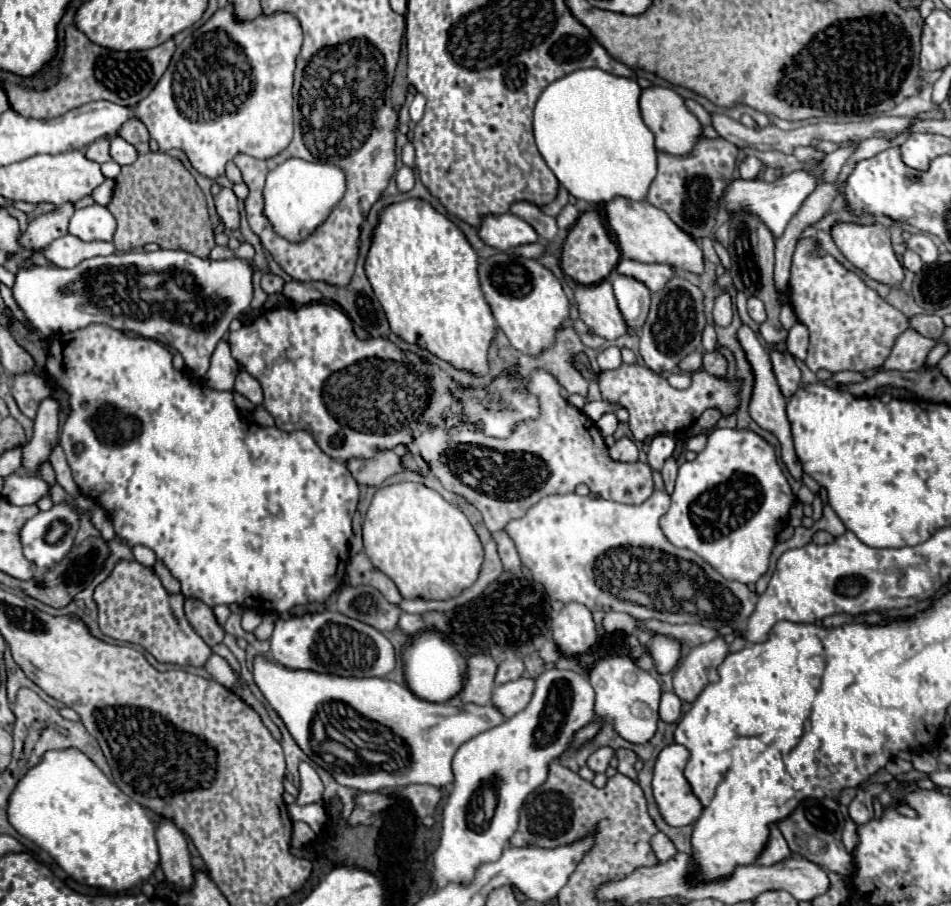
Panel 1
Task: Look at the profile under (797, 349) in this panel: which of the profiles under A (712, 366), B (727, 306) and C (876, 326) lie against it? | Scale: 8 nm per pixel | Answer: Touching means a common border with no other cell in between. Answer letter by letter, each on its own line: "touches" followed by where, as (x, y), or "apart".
A: apart
B: apart
C: touches (808, 337)

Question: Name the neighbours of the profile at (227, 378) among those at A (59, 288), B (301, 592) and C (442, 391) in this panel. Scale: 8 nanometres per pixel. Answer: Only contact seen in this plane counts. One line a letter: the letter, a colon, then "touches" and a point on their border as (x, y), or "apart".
A: touches (210, 358)
B: touches (213, 388)
C: touches (232, 353)

